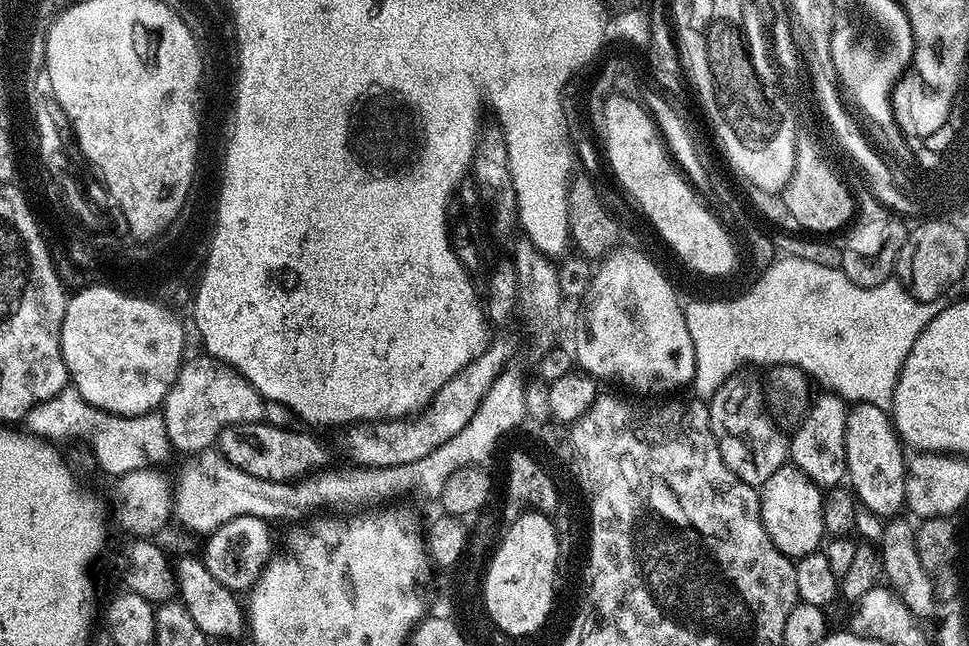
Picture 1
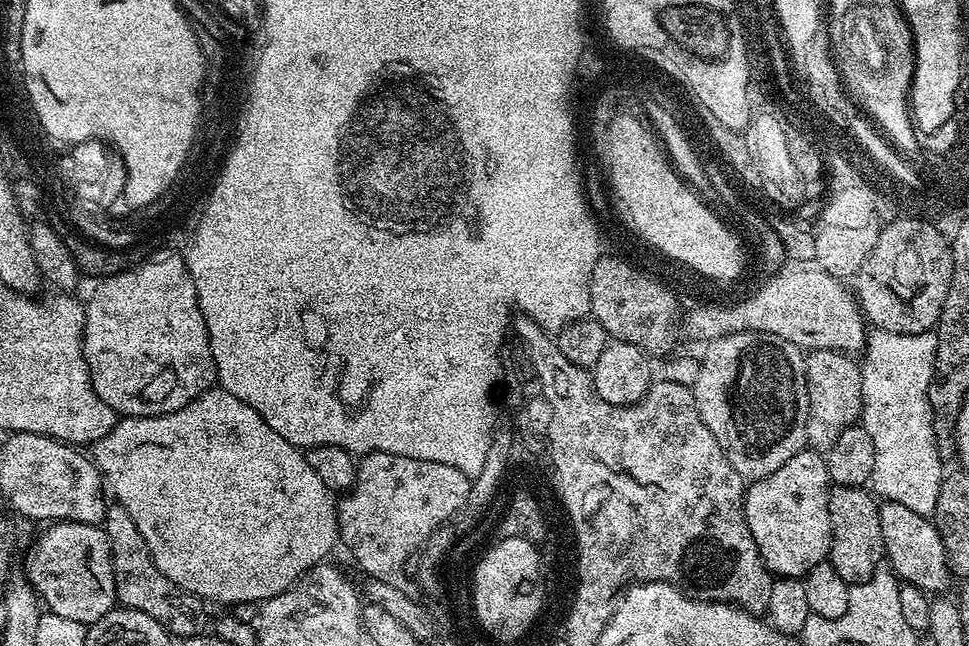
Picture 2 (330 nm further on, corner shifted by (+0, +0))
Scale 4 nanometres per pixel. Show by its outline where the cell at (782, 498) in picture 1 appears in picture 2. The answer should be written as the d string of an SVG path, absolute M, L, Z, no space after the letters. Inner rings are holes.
M815 450L794 454L794 458L790 458L786 466L778 466L774 474L747 485L744 517L769 572L777 577L802 578L814 570L814 566L828 560L828 551L832 548L829 491L827 459Z

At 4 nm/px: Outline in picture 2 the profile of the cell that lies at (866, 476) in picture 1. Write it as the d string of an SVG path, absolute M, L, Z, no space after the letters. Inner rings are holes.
M887 502L880 504L880 517L882 518L884 555L897 577L903 583L912 584L927 594L947 593L944 591L951 586L953 573L950 571L946 546L935 523L927 516L914 514L914 510L906 510L906 506Z

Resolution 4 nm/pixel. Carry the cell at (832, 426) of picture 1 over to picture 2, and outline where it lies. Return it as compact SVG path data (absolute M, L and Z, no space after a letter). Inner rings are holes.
M814 349L804 357L806 382L808 383L808 413L806 434L808 444L815 451L824 454L842 435L842 430L853 427L864 411L862 378L864 373L851 355L834 349Z

